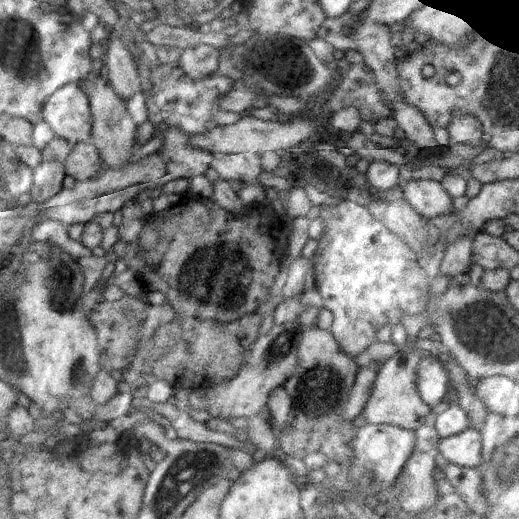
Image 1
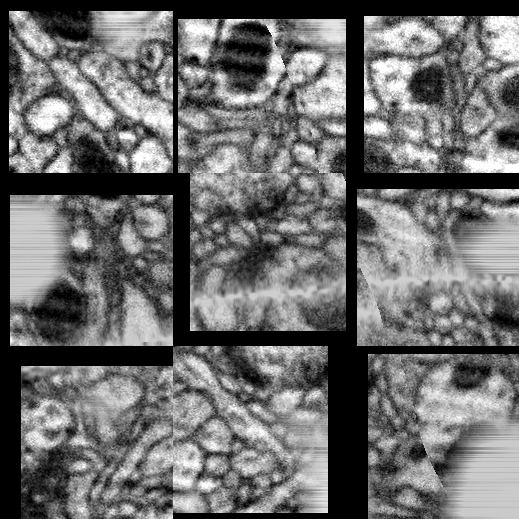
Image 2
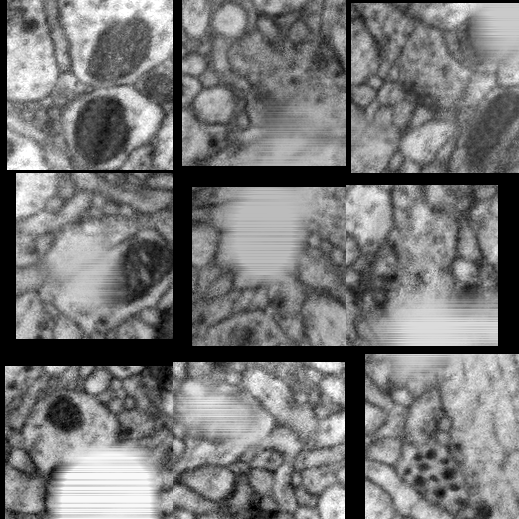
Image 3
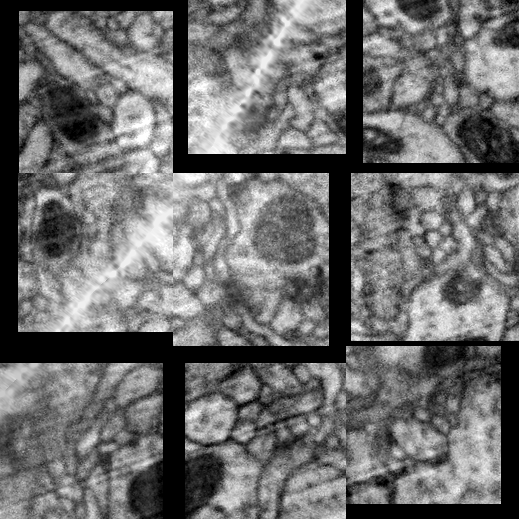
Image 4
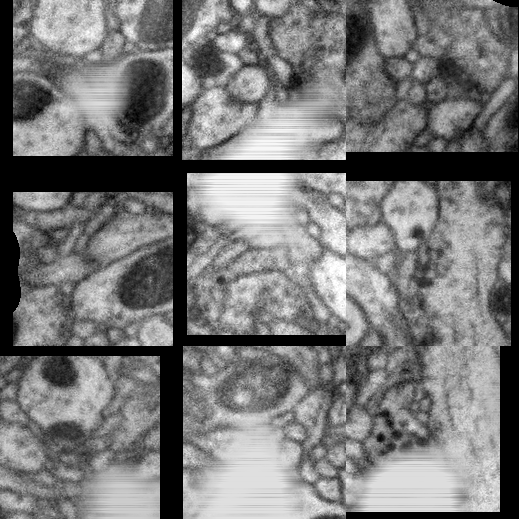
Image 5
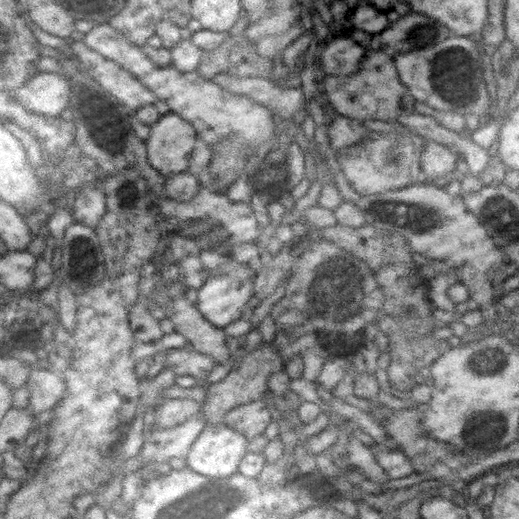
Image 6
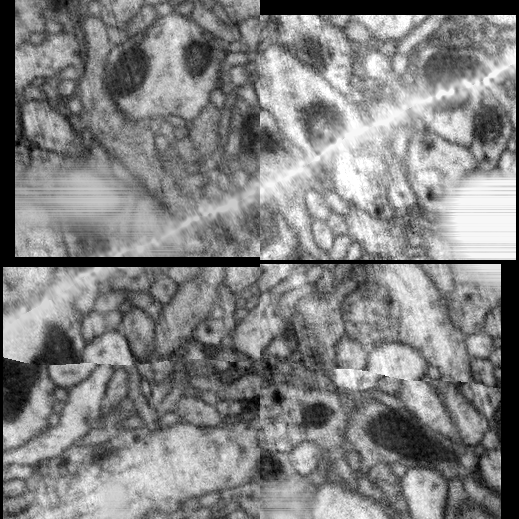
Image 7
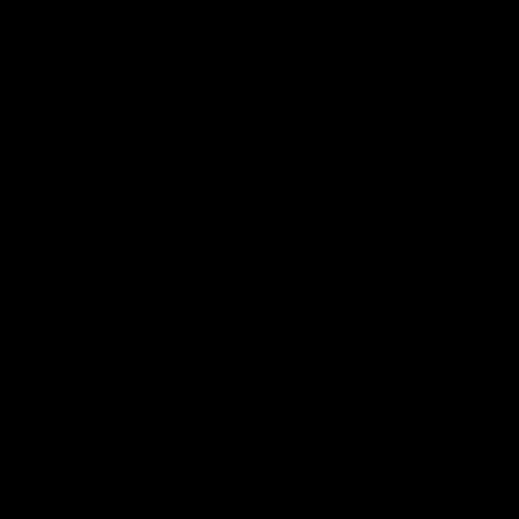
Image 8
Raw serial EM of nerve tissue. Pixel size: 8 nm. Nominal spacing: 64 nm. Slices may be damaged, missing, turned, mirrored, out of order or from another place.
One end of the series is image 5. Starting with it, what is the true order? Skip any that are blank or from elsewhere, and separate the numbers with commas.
5, 3, 7, 6, 4, 2, 1

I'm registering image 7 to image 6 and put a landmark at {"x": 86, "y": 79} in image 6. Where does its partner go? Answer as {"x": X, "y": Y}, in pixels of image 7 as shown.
{"x": 436, "y": 442}

